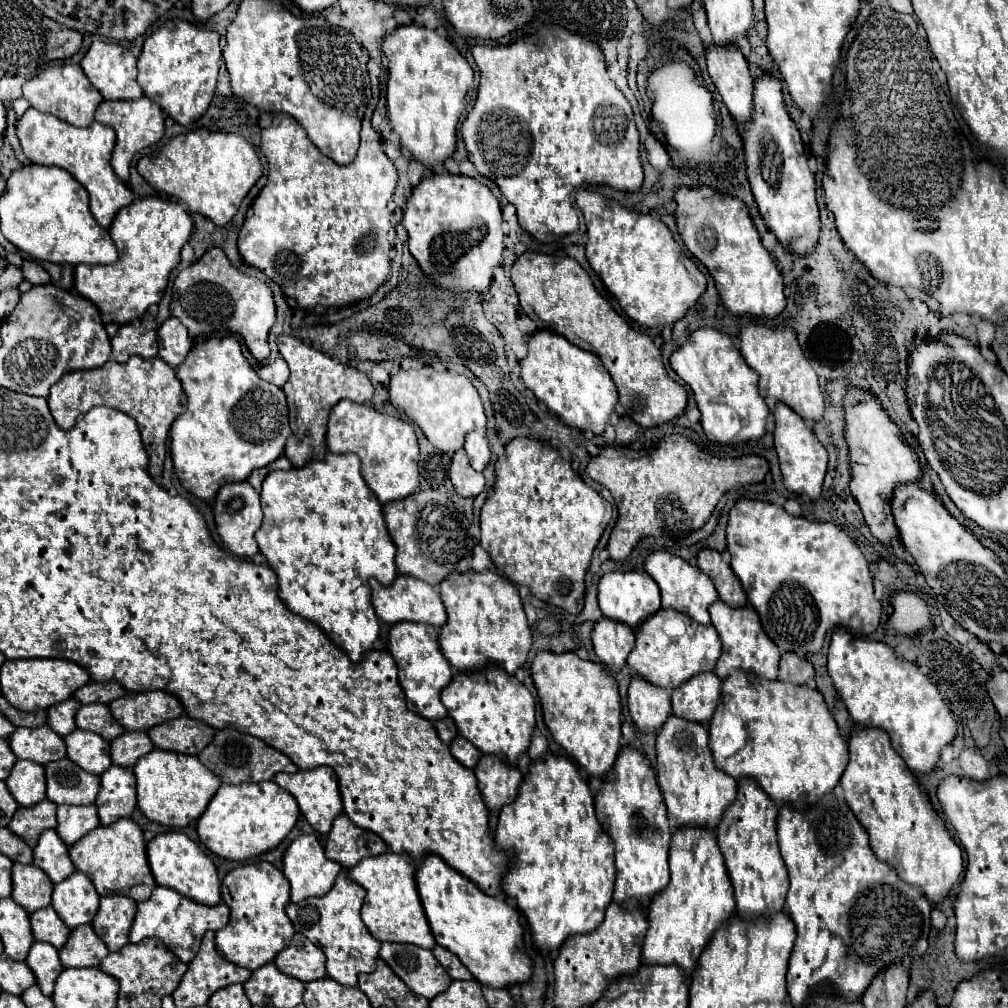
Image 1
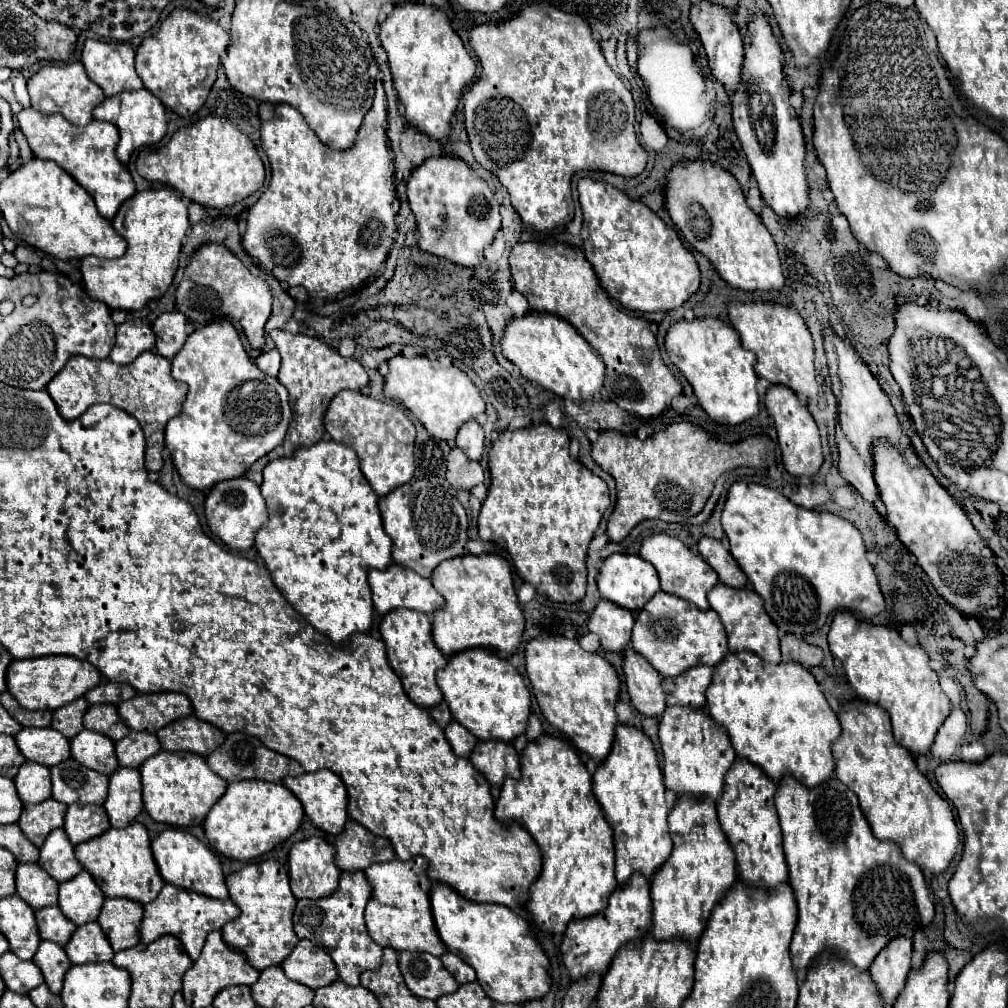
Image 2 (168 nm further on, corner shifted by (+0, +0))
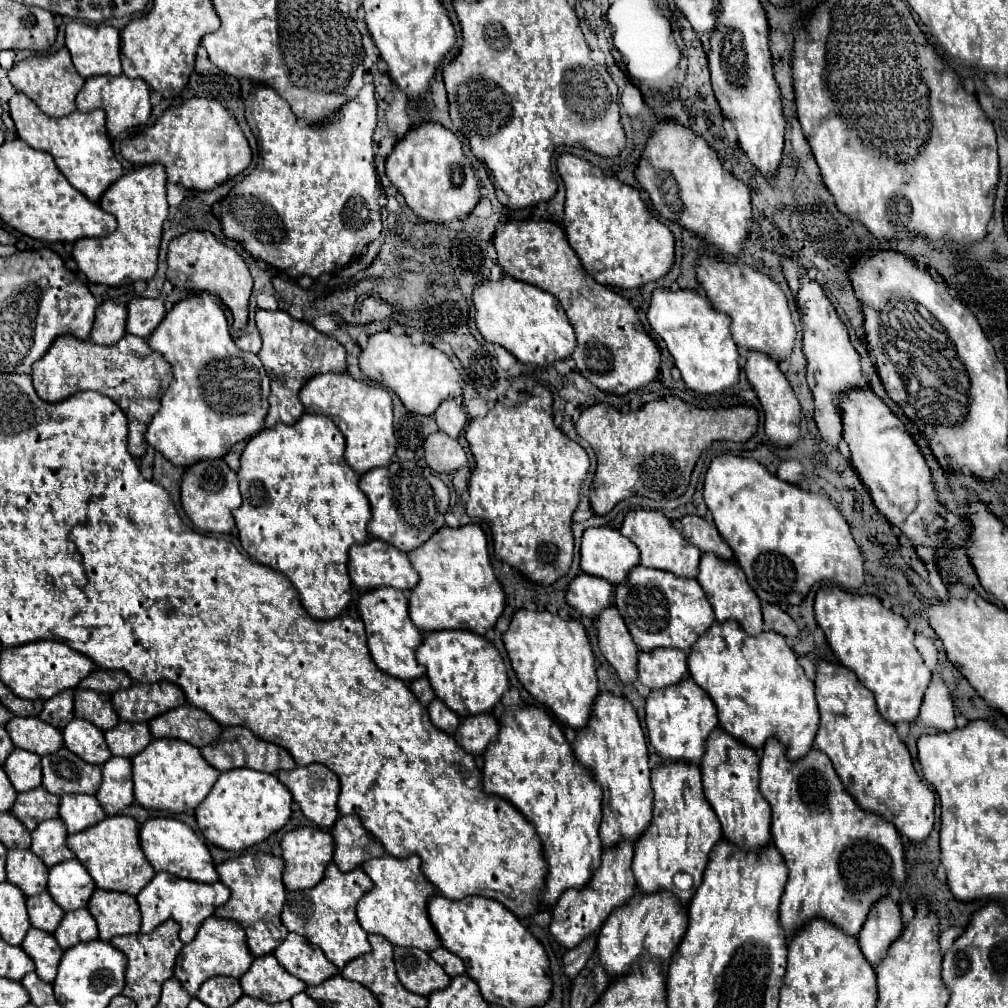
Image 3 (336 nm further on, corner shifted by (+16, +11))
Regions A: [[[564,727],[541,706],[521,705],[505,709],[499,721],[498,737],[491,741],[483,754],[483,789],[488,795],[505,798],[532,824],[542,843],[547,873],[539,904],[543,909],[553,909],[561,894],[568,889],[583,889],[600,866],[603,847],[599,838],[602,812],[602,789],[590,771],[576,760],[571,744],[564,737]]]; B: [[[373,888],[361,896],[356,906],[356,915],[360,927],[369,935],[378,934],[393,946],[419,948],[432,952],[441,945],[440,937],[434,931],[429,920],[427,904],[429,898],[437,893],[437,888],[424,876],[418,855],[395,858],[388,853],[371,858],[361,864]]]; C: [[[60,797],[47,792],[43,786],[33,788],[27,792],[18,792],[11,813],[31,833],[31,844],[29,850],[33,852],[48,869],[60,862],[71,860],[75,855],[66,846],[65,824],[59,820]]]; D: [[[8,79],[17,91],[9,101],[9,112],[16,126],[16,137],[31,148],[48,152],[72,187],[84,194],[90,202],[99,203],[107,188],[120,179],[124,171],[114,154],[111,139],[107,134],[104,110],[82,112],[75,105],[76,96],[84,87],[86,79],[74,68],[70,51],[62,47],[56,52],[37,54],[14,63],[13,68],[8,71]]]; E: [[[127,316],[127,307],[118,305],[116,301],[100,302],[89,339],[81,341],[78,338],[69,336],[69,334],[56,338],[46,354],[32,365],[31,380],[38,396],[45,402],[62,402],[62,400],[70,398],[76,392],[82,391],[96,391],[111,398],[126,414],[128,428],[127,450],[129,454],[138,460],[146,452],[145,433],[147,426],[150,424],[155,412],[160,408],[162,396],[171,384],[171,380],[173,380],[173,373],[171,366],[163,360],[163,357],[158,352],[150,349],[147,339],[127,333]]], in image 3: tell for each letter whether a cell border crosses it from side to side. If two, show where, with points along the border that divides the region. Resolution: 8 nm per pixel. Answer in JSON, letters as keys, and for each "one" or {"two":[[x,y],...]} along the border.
{"A":"one","B":"one","C":{"two":[[58,817],[44,819],[30,832]]},"D":{"two":[[17,92],[24,93],[53,117],[65,115],[76,109]]},"E":{"two":[[127,333],[112,345],[99,345],[89,340]]}}

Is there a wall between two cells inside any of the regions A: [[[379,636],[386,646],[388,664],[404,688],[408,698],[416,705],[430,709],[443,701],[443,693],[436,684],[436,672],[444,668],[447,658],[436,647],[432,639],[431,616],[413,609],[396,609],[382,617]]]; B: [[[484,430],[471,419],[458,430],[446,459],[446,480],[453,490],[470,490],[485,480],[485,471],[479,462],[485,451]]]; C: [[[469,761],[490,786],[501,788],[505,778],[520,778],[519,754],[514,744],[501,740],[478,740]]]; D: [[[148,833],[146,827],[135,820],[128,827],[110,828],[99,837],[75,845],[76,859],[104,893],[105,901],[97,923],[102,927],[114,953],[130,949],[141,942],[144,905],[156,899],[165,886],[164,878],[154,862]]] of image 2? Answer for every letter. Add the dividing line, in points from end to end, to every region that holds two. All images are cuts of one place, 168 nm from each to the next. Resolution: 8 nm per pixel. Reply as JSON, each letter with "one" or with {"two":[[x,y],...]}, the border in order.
{"A":"one","B":{"two":[[453,445],[456,445],[466,455],[478,462]]},"C":"one","D":{"two":[[105,898],[108,896],[125,897],[143,905]]}}

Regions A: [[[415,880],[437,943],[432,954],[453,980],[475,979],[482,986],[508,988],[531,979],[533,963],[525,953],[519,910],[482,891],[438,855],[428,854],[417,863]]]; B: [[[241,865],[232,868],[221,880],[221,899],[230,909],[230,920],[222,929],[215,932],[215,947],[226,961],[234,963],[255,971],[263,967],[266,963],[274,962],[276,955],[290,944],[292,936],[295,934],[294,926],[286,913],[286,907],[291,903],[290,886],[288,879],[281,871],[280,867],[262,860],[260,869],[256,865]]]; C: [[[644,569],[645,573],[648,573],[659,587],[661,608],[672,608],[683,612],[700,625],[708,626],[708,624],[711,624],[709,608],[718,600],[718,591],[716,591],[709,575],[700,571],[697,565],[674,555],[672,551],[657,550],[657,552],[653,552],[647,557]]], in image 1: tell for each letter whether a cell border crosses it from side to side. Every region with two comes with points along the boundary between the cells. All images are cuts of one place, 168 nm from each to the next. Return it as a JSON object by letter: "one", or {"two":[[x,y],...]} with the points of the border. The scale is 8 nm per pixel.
{"A":{"two":[[437,944],[447,948],[474,978]]},"B":"one","C":"one"}

